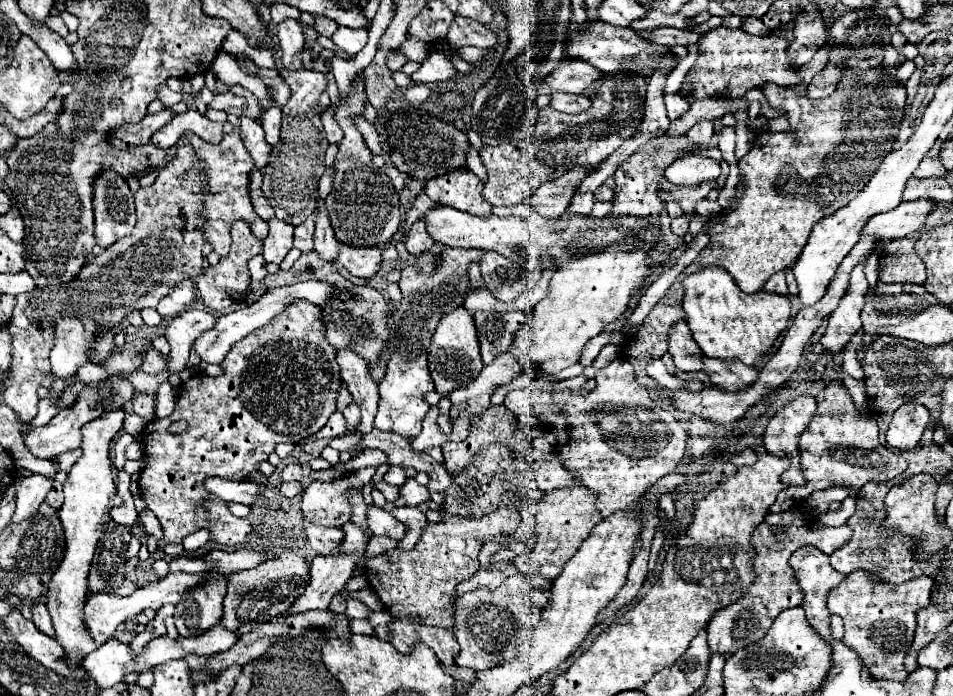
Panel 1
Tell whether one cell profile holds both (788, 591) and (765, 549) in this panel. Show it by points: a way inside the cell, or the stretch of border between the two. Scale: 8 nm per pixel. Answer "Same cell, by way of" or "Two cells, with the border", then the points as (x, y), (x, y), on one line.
Same cell, by way of (778, 568)

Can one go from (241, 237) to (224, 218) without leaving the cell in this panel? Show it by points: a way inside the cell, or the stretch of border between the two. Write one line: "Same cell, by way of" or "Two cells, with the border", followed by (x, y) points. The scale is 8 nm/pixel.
Two cells, with the border (221, 256), (226, 256), (231, 249), (231, 230), (236, 221), (244, 220), (251, 227), (252, 235), (261, 242), (264, 242)

